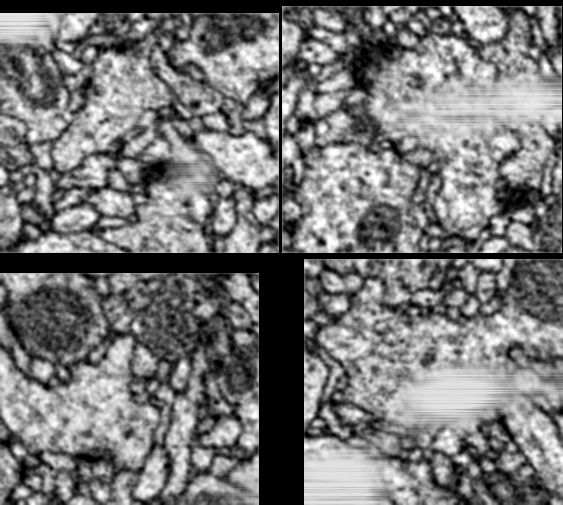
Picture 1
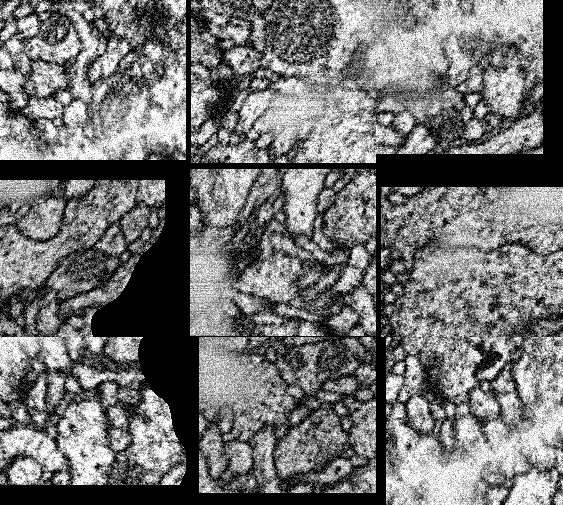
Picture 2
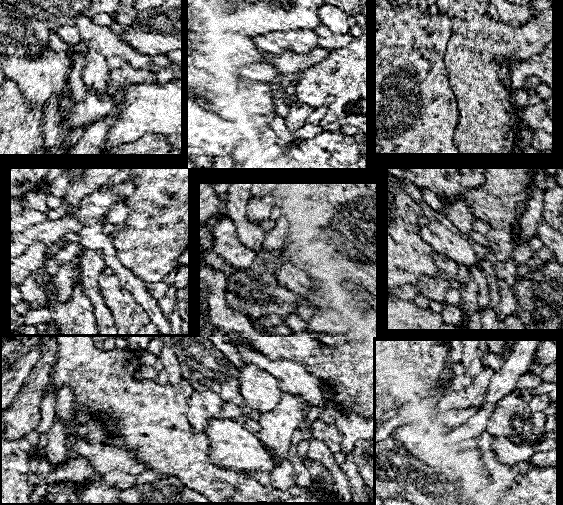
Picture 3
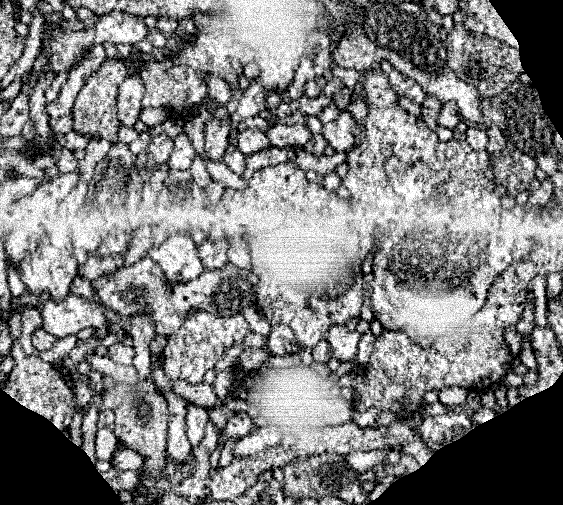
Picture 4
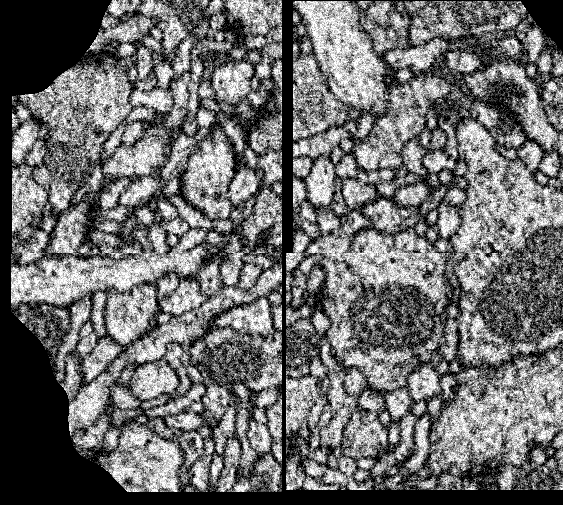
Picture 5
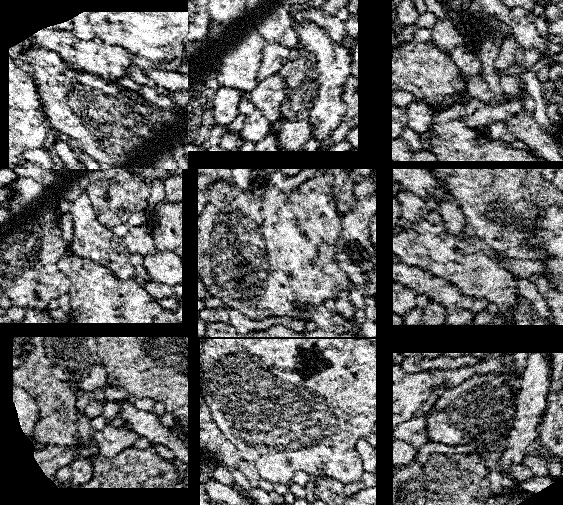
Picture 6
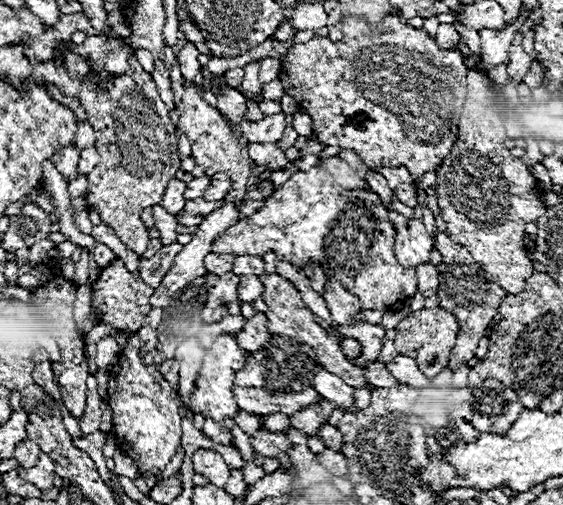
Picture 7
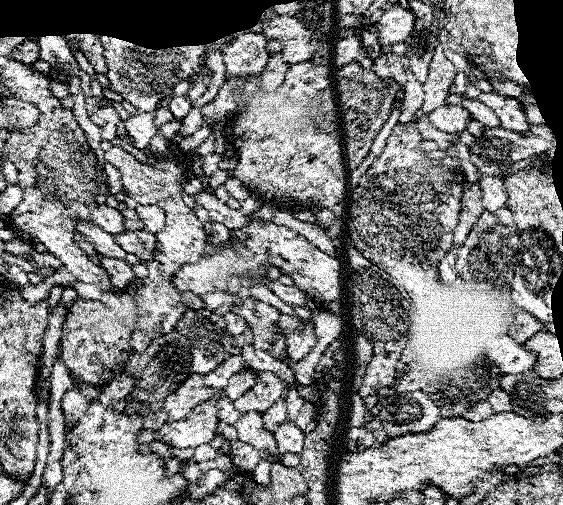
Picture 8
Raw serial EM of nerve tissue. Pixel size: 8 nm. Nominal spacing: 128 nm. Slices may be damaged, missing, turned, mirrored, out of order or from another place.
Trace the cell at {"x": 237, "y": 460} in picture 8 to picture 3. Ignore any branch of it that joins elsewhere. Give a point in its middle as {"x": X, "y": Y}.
{"x": 325, "y": 432}

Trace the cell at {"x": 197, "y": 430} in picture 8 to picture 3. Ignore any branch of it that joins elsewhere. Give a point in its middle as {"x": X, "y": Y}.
{"x": 366, "y": 371}

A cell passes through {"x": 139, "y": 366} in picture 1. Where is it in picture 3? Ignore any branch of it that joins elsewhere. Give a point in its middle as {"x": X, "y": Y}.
{"x": 167, "y": 304}

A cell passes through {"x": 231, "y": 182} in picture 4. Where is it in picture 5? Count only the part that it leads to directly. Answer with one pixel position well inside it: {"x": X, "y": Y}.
{"x": 305, "y": 215}

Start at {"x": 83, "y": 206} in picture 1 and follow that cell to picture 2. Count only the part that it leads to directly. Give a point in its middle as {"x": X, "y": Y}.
{"x": 240, "y": 455}

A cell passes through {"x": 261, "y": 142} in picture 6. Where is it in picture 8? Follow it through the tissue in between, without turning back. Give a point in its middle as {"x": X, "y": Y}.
{"x": 221, "y": 303}

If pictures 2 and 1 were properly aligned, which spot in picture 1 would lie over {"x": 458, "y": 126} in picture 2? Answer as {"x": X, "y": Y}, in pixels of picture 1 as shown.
{"x": 241, "y": 307}

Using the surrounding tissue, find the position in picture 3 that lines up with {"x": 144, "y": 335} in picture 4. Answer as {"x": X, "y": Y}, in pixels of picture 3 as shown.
{"x": 321, "y": 410}

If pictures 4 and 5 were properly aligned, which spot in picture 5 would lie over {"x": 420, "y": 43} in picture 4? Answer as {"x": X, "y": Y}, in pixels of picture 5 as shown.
{"x": 521, "y": 98}

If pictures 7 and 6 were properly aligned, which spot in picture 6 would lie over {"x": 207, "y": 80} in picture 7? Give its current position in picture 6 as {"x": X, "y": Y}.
{"x": 487, "y": 298}

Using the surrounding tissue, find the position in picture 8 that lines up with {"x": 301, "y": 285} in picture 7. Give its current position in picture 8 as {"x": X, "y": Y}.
{"x": 279, "y": 307}

